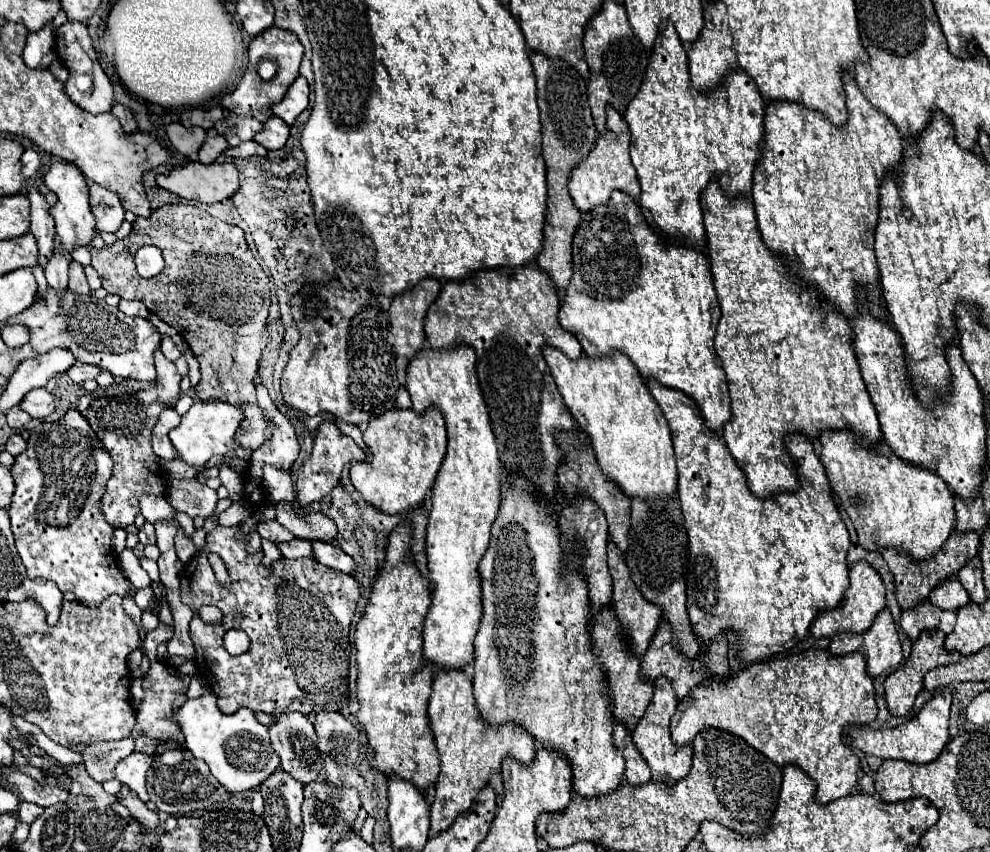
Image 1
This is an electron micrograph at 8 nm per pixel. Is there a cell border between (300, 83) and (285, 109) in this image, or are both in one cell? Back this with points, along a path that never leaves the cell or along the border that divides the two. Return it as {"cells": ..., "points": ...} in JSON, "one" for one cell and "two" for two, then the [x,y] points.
{"cells":"one","points":[[294,105]]}

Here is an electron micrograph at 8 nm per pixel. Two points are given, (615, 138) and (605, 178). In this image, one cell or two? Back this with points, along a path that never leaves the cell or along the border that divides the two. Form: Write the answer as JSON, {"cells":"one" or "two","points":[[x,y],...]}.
{"cells":"one","points":[[607,159]]}

